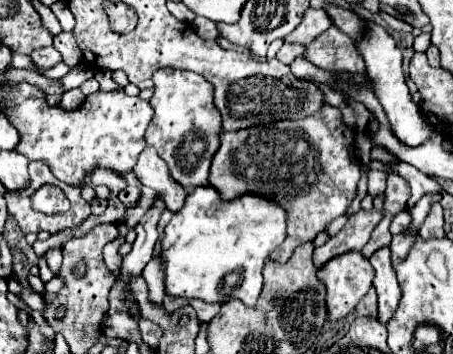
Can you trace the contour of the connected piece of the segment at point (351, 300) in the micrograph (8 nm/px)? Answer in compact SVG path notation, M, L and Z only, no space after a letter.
M347 251L329 259L319 277L327 285L327 311L329 319L341 319L355 309L359 299L371 289L375 271L365 255L359 251Z

